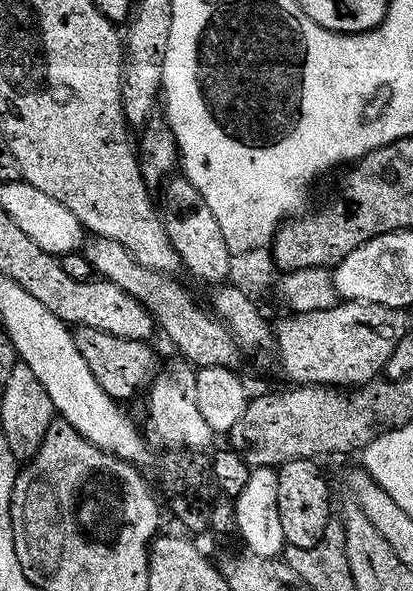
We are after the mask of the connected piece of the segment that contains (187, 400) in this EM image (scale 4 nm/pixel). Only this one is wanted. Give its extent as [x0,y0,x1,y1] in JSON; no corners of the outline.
[147,357,215,450]

